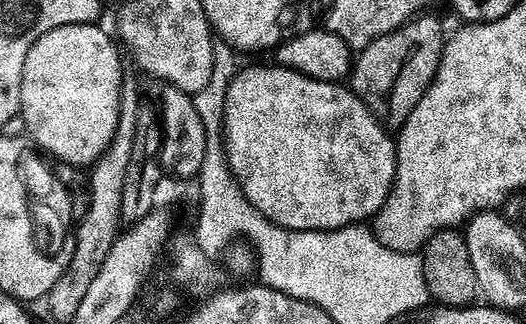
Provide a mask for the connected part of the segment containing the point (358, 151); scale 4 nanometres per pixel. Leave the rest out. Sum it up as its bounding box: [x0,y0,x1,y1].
[223,64,397,230]

